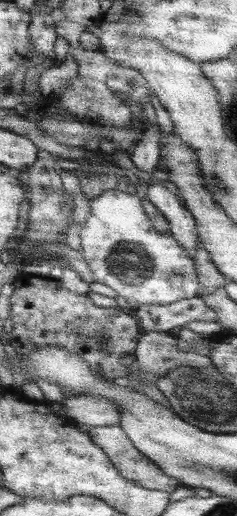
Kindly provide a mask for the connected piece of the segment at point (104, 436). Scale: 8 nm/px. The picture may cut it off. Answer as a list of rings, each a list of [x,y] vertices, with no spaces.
[[[94,426],[90,428],[90,436],[110,454],[114,464],[122,470],[122,476],[132,480],[138,486],[156,492],[174,492],[176,488],[184,486],[180,480],[168,476],[164,468],[160,468],[154,460],[142,454],[126,430],[118,426]]]

